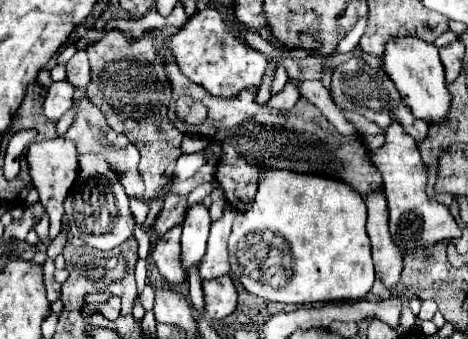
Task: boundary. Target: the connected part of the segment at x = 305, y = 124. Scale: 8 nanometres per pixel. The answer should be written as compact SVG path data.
M147 29L146 33L152 37L154 45L158 47L160 55L164 56L168 63L168 81L172 85L172 100L180 95L190 95L194 99L200 99L208 107L208 117L200 125L200 135L208 137L210 141L216 141L224 149L222 157L222 169L218 169L216 179L224 187L224 195L228 203L240 211L246 211L250 203L254 201L256 193L256 181L258 181L258 167L286 167L294 171L306 171L306 173L318 173L328 175L346 181L352 185L362 197L370 191L382 185L380 175L376 173L376 167L368 159L368 149L362 143L362 137L344 137L340 135L332 123L306 99L300 97L296 107L290 111L278 111L270 109L266 105L256 105L254 95L256 91L244 89L234 99L216 97L208 91L204 91L200 85L192 83L174 62L172 51L165 46L168 37L178 33L178 29Z

